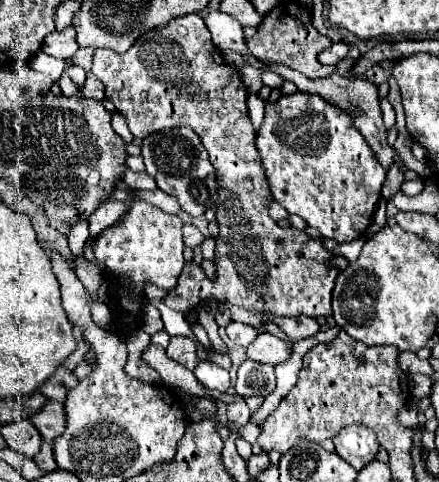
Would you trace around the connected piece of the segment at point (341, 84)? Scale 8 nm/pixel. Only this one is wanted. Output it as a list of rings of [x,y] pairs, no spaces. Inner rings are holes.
[[[267,64],[267,70],[283,76],[283,80],[291,80],[301,92],[309,92],[309,94],[319,94],[323,96],[325,100],[341,106],[355,122],[357,130],[363,134],[363,138],[367,140],[367,144],[371,146],[371,150],[375,152],[377,160],[381,162],[381,166],[385,170],[389,170],[393,166],[393,156],[395,156],[395,150],[387,144],[387,130],[383,126],[383,118],[381,118],[381,108],[379,108],[379,96],[377,96],[377,86],[369,84],[367,80],[363,78],[343,78],[339,76],[337,72],[327,76],[327,78],[319,78],[319,80],[311,80],[311,78],[305,78],[301,72],[295,72],[287,66],[277,66],[277,64]]]

